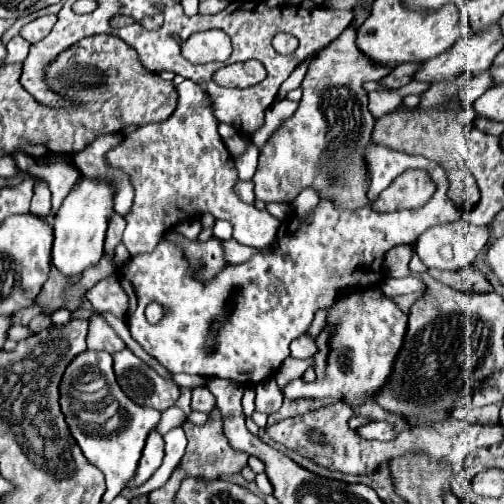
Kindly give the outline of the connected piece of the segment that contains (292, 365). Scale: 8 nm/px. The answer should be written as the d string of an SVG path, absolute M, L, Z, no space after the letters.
M287 357L283 361L283 365L279 367L279 371L275 373L275 381L279 383L279 387L283 389L283 385L289 381L289 379L295 379L295 377L301 377L301 373L313 365L313 357L309 359L295 359L295 357Z

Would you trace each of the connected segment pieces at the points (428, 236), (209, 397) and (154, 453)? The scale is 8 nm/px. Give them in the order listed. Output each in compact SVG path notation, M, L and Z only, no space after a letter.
M459 219L455 223L447 225L437 225L421 234L416 241L416 252L424 261L425 267L435 267L435 269L445 269L445 271L459 271L465 265L474 262L477 253L485 247L489 239L489 233L485 227L477 227L467 221L467 233L465 233L465 219Z
M197 387L193 389L193 411L203 411L203 413L211 413L215 409L217 401L215 401L215 395L207 389L207 387Z
M151 431L149 437L147 437L143 455L139 459L137 471L135 471L133 479L127 483L125 489L137 489L137 487L141 487L159 469L159 465L163 461L163 455L165 455L163 453L163 437L157 431Z

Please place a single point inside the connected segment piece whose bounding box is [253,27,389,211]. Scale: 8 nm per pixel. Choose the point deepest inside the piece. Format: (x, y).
(323, 146)

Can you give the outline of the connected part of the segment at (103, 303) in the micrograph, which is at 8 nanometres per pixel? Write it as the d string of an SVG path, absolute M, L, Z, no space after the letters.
M111 273L109 277L101 279L97 285L93 285L85 297L91 301L95 311L105 311L109 309L109 313L113 313L115 317L125 317L127 305L129 305L129 295L125 293L125 289L119 283L119 273Z

